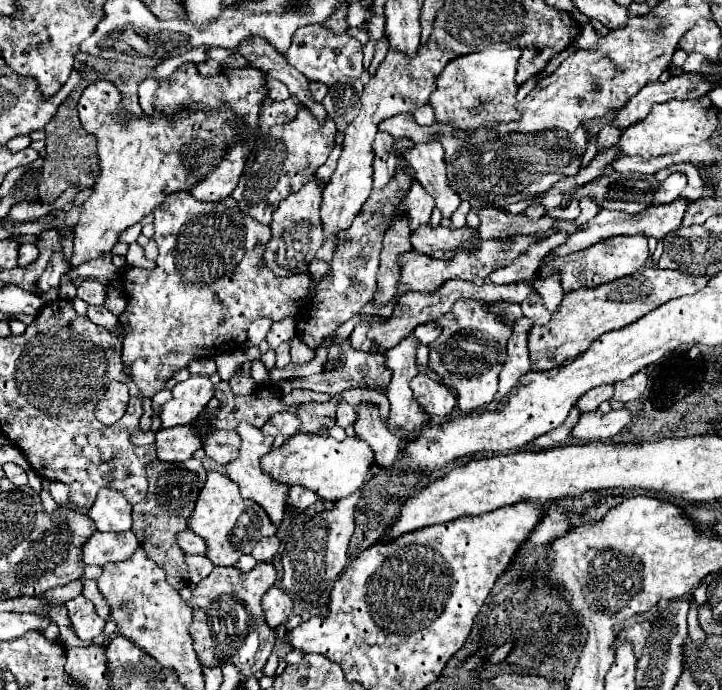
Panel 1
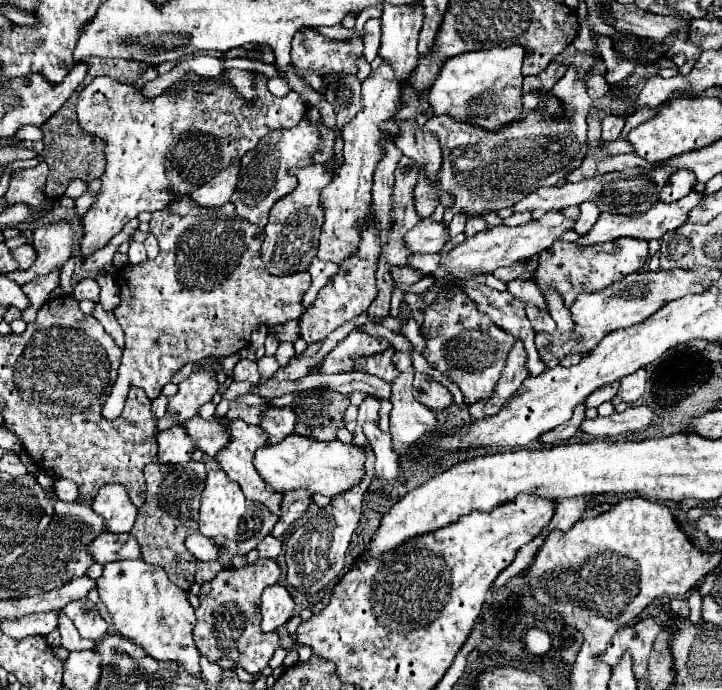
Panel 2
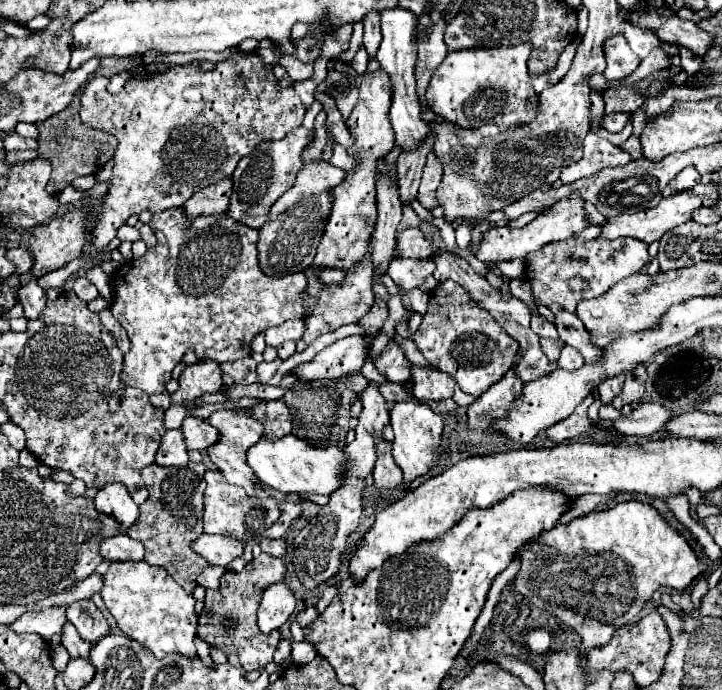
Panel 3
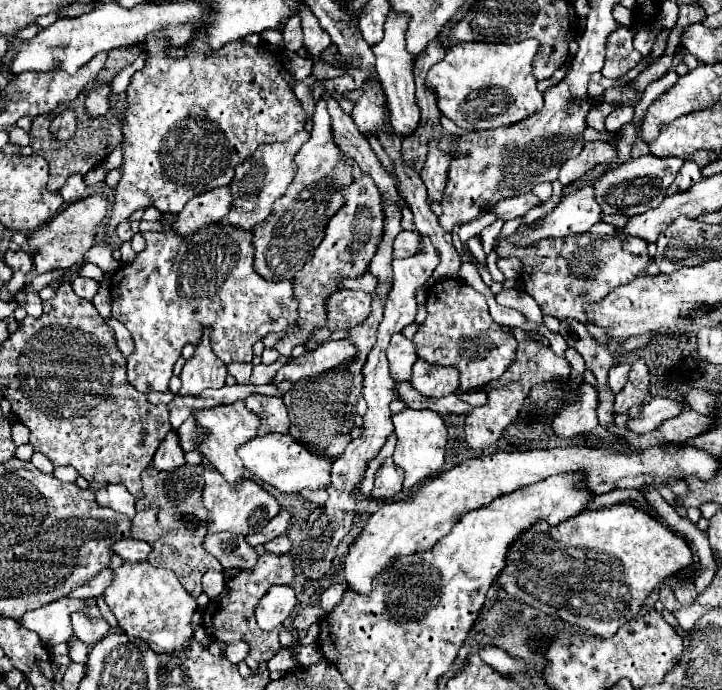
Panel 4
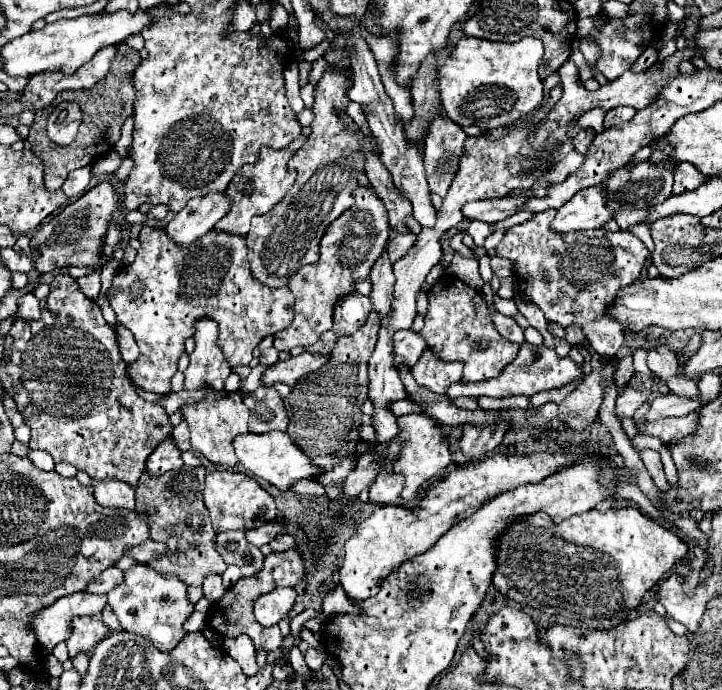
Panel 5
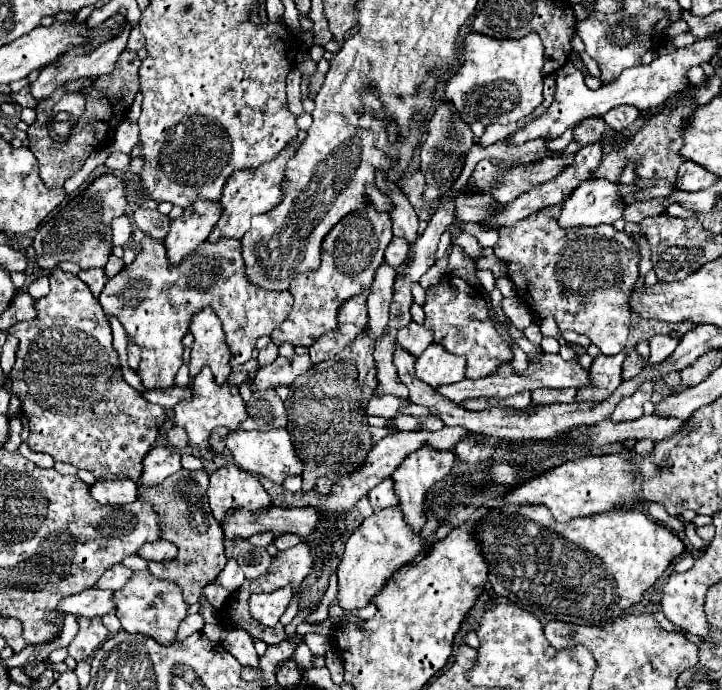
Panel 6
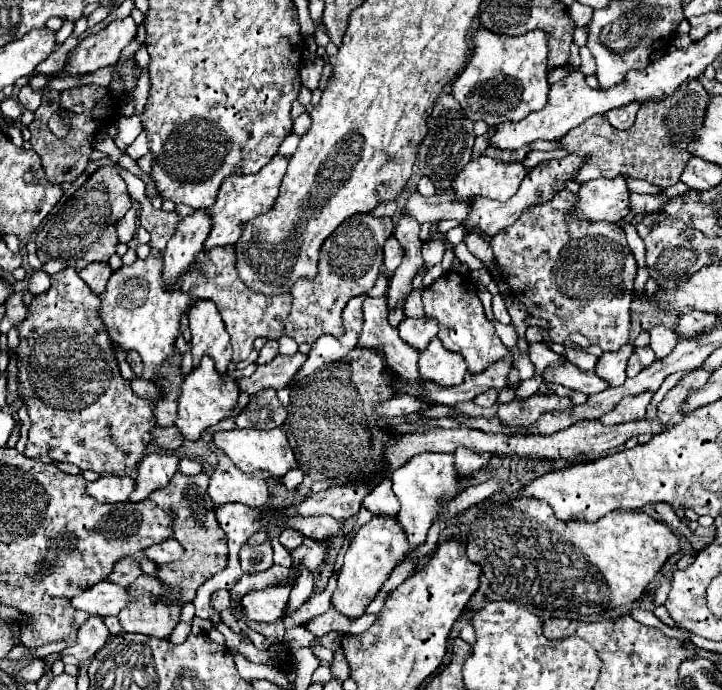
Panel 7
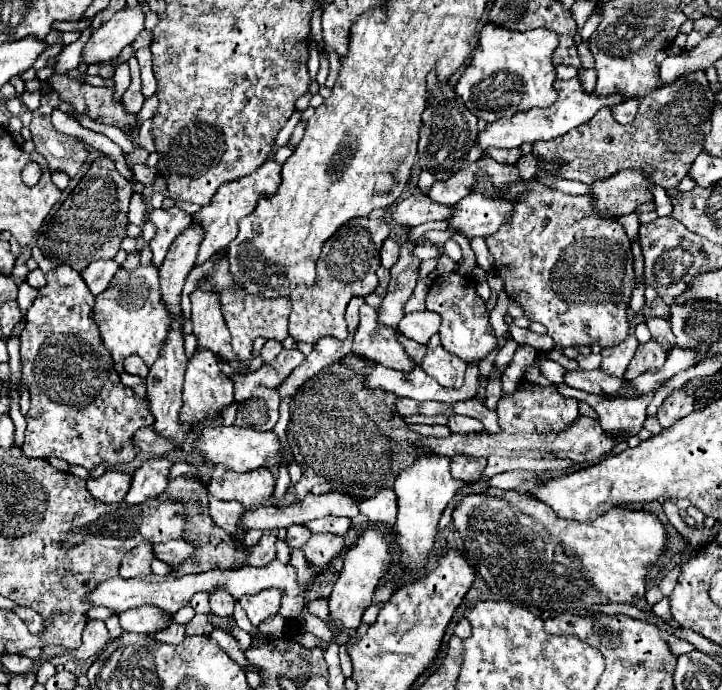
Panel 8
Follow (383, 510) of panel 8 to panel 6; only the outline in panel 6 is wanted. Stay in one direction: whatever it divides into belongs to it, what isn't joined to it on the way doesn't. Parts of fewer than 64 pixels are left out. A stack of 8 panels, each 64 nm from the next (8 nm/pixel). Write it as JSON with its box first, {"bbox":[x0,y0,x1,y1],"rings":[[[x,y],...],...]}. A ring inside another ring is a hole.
{"bbox":[368,476,398,510],"rings":[[[390,476],[390,478],[384,478],[376,488],[372,488],[372,490],[368,492],[368,498],[370,498],[370,504],[372,504],[374,510],[382,510],[382,508],[398,506],[392,476]]]}

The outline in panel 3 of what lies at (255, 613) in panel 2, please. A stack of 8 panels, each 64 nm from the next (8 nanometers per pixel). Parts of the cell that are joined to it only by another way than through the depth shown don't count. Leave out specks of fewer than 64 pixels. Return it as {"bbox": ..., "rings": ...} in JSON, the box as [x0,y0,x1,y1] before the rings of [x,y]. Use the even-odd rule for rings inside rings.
{"bbox":[196,554,284,672],"rings":[[[260,554],[254,558],[242,572],[226,570],[226,574],[220,578],[220,588],[216,592],[206,590],[204,608],[198,614],[198,632],[196,636],[204,640],[210,648],[220,648],[228,656],[228,652],[238,652],[240,664],[246,672],[260,670],[268,662],[272,662],[276,644],[280,641],[280,633],[273,630],[270,634],[262,634],[256,624],[256,608],[260,606],[262,592],[274,584],[284,582],[284,560],[274,558],[268,554]]]}

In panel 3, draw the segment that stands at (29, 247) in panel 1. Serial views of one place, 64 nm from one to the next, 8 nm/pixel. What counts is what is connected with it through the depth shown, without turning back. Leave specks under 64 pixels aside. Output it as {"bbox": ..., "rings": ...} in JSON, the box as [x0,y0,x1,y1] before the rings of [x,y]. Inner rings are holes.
{"bbox":[6,246,34,274],"rings":[[[22,246],[20,248],[14,248],[14,250],[8,250],[6,256],[8,256],[10,262],[16,264],[16,272],[18,274],[26,274],[32,268],[32,264],[34,264],[30,250],[28,248],[22,248]]]}

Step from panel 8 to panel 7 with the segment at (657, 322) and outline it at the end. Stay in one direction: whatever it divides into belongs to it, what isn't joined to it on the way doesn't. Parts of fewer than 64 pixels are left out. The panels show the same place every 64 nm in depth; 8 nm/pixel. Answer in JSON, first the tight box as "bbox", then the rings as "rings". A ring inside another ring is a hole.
{"bbox":[650,326,678,358],"rings":[[[656,326],[650,330],[650,348],[656,352],[658,358],[664,358],[672,352],[672,348],[676,346],[678,336],[664,326]]]}

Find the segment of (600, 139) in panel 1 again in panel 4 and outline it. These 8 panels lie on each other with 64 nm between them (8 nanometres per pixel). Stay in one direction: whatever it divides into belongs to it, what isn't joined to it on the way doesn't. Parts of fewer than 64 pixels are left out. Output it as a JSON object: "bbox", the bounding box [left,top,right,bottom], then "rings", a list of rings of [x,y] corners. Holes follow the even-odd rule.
{"bbox":[606,106,634,132],"rings":[[[632,106],[616,108],[616,110],[606,118],[606,130],[608,130],[608,132],[618,132],[618,130],[622,130],[622,126],[632,120],[632,116],[634,116],[634,108],[632,108]]]}

